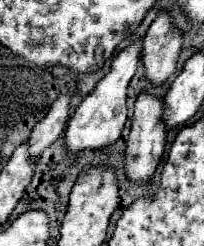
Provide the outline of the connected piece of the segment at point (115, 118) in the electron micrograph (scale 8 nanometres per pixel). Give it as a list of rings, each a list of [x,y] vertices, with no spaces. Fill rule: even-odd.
[[[142,38],[130,42],[118,56],[112,60],[110,72],[94,86],[94,90],[80,102],[74,116],[66,126],[66,146],[70,152],[78,150],[96,150],[108,146],[120,138],[120,132],[126,122],[126,92],[132,76],[136,74],[138,62],[142,56]]]

